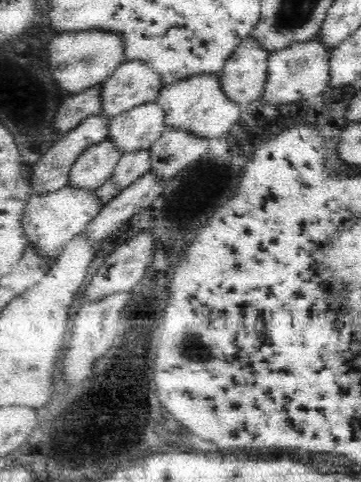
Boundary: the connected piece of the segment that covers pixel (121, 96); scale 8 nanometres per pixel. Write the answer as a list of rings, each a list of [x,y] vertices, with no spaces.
[[[124,61],[101,88],[101,113],[108,119],[148,102],[157,102],[163,88],[160,75],[149,64]]]

